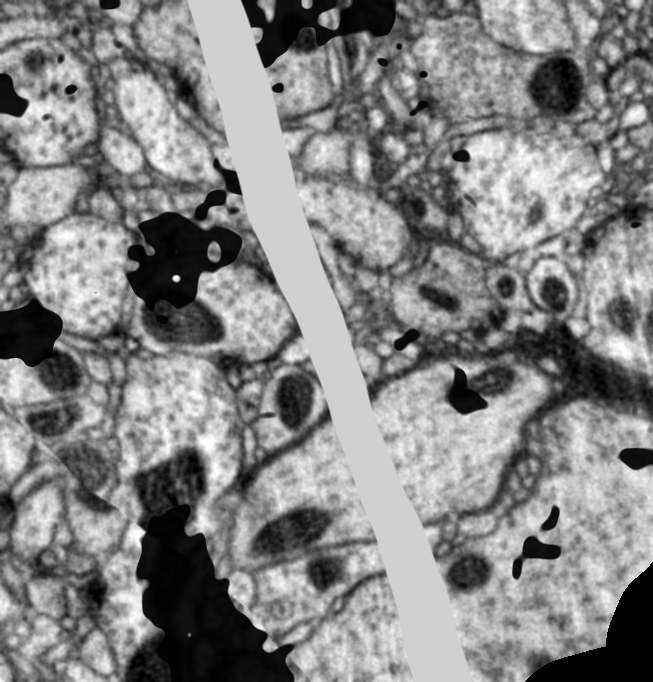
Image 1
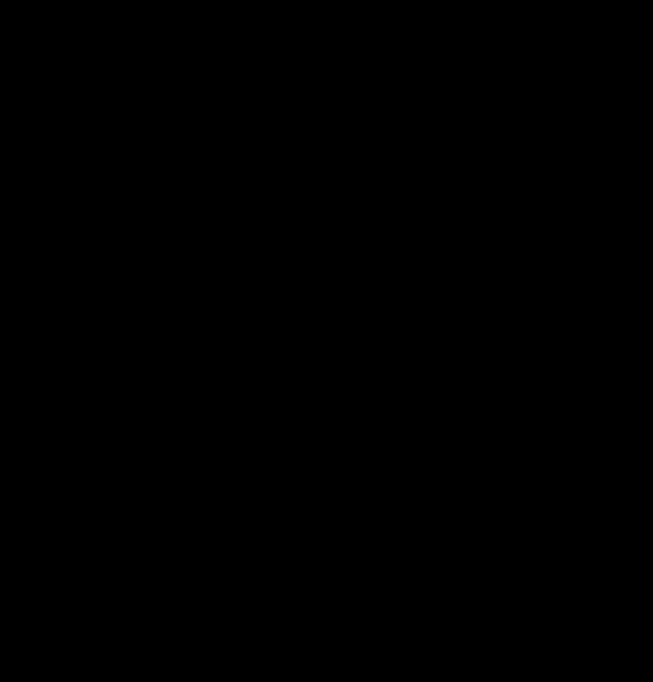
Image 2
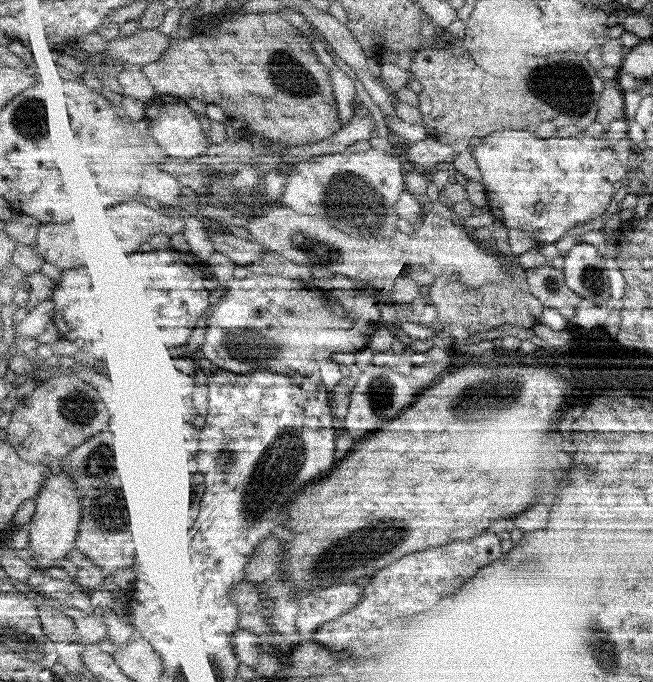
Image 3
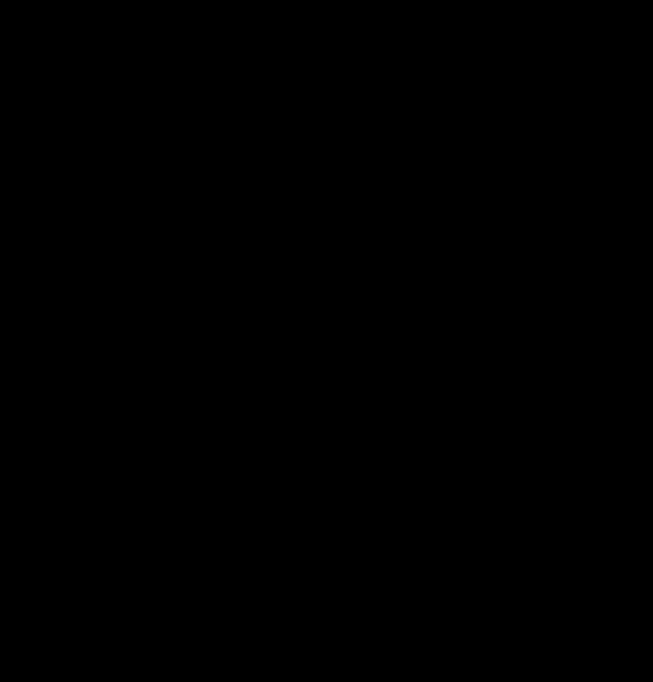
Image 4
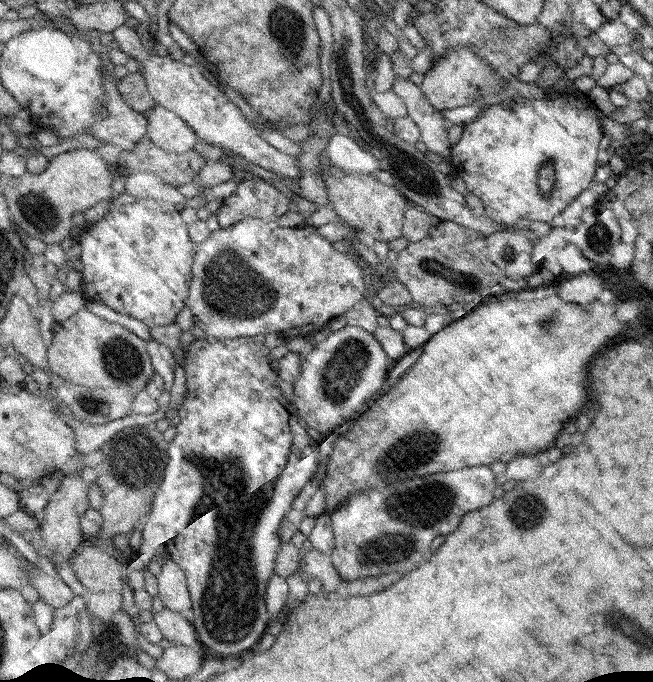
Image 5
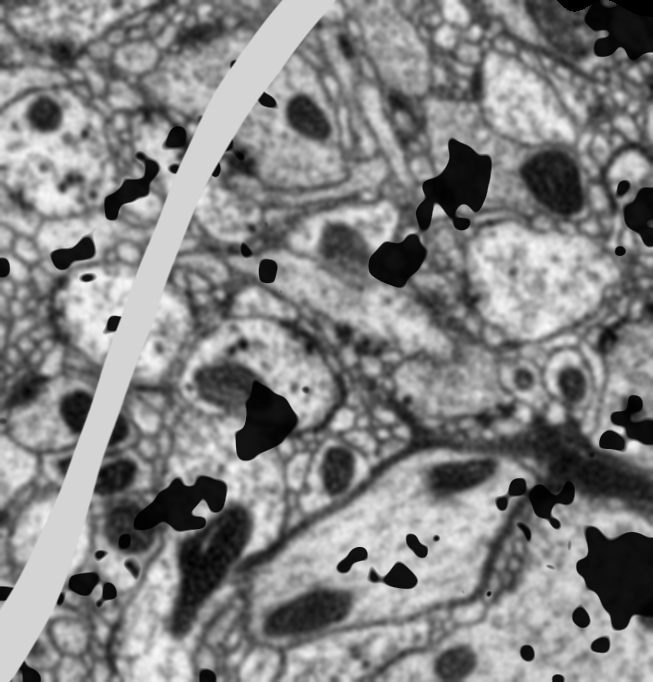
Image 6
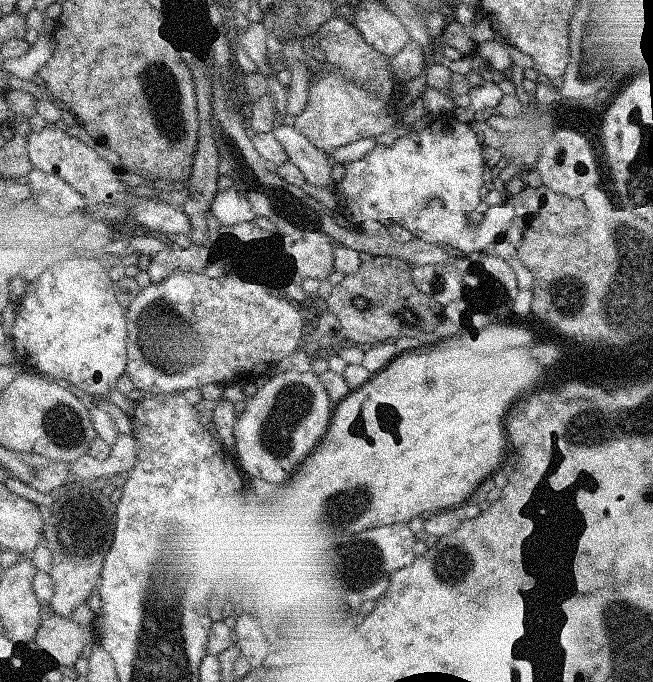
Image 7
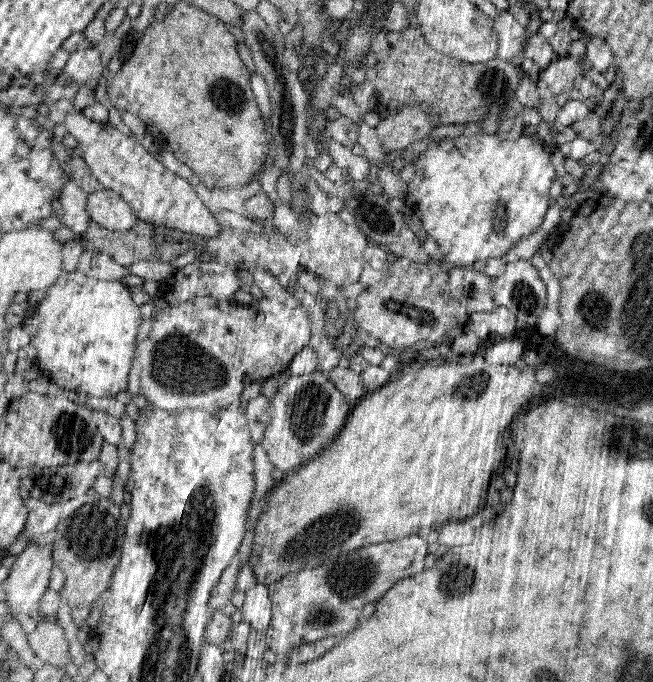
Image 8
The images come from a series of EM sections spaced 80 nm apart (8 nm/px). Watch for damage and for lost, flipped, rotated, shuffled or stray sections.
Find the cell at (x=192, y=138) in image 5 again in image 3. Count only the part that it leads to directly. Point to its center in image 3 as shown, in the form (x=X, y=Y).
(x=161, y=186)

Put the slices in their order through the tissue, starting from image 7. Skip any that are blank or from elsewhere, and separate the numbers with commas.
7, 5, 8, 1, 6, 3

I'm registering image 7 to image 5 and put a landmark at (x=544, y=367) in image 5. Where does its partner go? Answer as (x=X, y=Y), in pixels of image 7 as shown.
(x=455, y=424)

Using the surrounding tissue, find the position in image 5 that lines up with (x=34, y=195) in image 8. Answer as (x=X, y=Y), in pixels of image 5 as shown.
(x=89, y=116)

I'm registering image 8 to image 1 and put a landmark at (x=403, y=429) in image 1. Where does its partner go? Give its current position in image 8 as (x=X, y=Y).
(x=381, y=446)

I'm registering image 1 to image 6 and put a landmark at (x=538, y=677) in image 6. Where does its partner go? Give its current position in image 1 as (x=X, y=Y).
(x=557, y=588)

